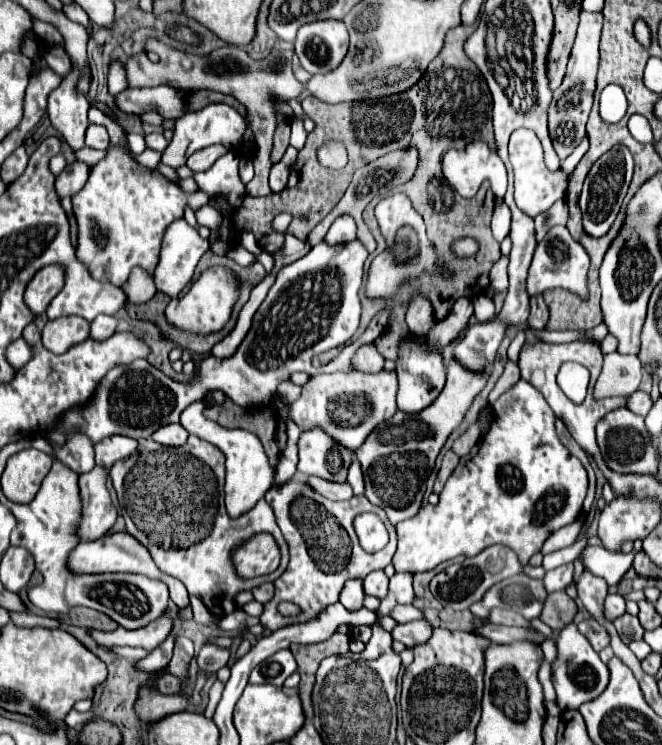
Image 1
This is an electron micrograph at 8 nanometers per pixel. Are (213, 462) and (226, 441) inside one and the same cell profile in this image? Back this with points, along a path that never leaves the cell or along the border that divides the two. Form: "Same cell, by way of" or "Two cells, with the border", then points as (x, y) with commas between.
Two cells, with the border (189, 435), (207, 440), (224, 453), (226, 457), (225, 505), (228, 514), (232, 518), (236, 519), (242, 514), (249, 512), (262, 498), (265, 498)

